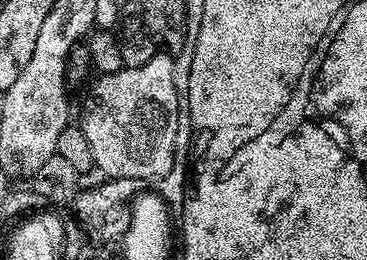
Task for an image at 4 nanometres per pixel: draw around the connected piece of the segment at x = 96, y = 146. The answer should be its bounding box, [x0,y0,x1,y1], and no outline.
[80,54,180,182]

